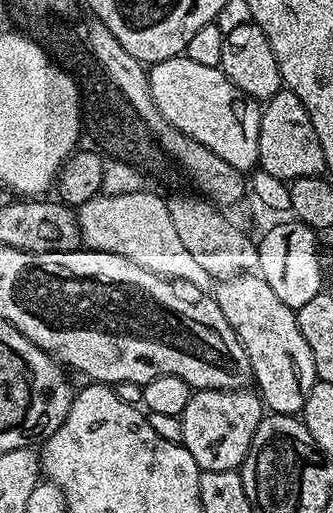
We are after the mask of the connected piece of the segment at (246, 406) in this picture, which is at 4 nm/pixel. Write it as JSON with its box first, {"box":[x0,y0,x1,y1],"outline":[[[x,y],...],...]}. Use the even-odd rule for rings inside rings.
{"box":[180,387,265,472],"outline":[[[250,387],[237,390],[200,388],[192,391],[189,406],[185,406],[180,419],[182,445],[193,454],[193,462],[204,472],[242,469],[253,434],[257,434],[257,426],[264,415],[265,405],[259,393]]]}

